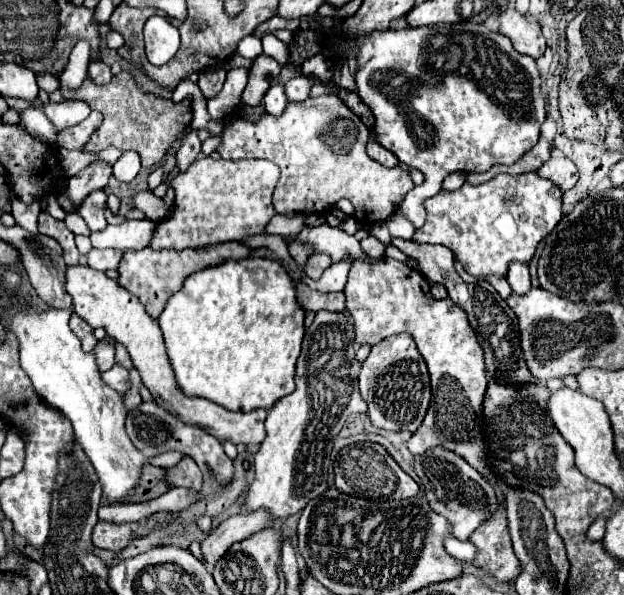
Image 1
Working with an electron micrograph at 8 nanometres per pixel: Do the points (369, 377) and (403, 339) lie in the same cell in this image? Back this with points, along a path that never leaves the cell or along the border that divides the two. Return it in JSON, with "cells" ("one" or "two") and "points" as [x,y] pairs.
{"cells":"one","points":[[386,362]]}

